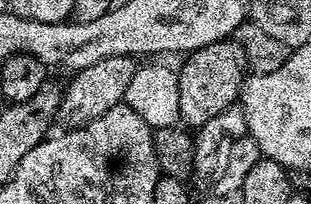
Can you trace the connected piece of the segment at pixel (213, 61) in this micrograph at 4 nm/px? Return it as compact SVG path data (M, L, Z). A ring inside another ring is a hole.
M236 40L216 41L195 49L176 70L179 85L180 120L189 127L200 127L207 119L215 119L223 111L238 104L243 84L243 54ZM186 121L186 122L185 122Z

